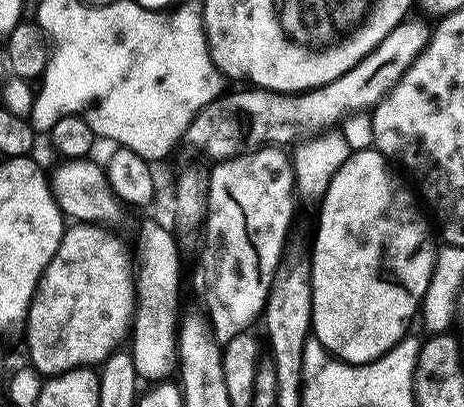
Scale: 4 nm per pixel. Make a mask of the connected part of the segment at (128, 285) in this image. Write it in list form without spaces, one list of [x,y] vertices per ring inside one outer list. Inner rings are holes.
[[[74,224],[63,233],[42,279],[34,290],[34,299],[24,323],[26,346],[30,349],[29,365],[43,376],[62,374],[65,370],[94,368],[119,349],[118,341],[127,337],[136,309],[136,266],[132,254],[110,234],[94,234],[90,224]]]

